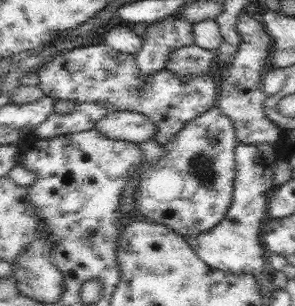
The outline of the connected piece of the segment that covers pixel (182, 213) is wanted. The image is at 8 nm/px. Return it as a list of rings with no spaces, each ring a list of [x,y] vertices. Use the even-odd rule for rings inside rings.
[[[212,107],[210,112],[188,123],[168,146],[167,157],[140,175],[136,193],[137,209],[155,223],[169,224],[184,236],[198,236],[213,231],[224,219],[228,218],[237,191],[237,148],[241,137],[237,125],[220,107]]]

